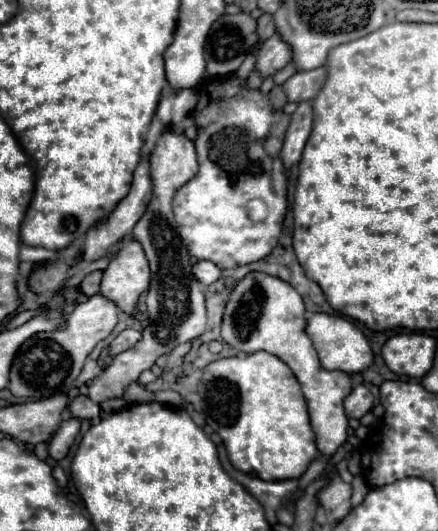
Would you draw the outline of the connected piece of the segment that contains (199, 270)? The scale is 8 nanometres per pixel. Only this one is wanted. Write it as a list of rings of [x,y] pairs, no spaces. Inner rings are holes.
[[[198,261],[198,263],[194,263],[192,273],[196,275],[196,279],[198,279],[202,285],[210,285],[210,283],[214,283],[214,281],[220,277],[222,271],[220,271],[212,261]]]

